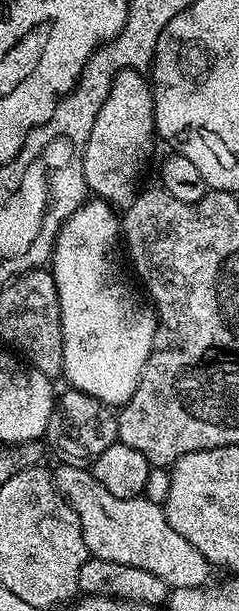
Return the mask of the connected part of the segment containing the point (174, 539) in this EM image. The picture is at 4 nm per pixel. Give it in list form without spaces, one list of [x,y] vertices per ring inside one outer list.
[[[61,464],[58,470],[52,471],[52,476],[53,485],[57,487],[57,491],[68,500],[71,508],[75,508],[79,516],[83,540],[92,557],[115,560],[115,564],[131,564],[131,568],[147,568],[147,572],[155,572],[155,576],[159,576],[159,580],[163,580],[166,587],[169,588],[206,585],[205,573],[210,573],[211,570],[209,563],[197,551],[195,544],[183,540],[183,536],[179,536],[179,532],[171,528],[164,509],[160,505],[152,503],[144,496],[139,498],[111,496],[111,492],[107,492],[107,488],[103,488],[103,484],[95,480],[93,473],[81,464]]]

